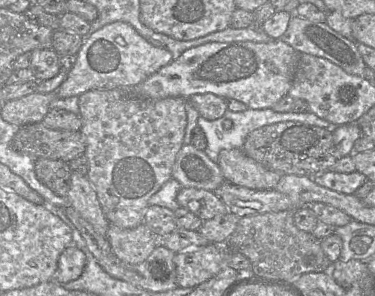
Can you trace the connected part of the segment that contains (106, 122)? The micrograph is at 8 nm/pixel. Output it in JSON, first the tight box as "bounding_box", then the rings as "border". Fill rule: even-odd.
{"bounding_box":[79,88,187,229],"border":[[[96,88],[79,98],[82,120],[81,133],[88,160],[87,178],[90,181],[102,211],[110,225],[133,229],[143,223],[149,199],[170,178],[176,156],[183,146],[187,126],[186,103],[182,97],[163,99],[137,99],[128,97],[120,88]]]}

